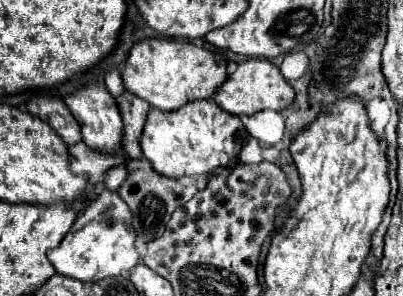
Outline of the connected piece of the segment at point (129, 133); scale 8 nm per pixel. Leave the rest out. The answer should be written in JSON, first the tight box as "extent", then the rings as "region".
{"extent":[116,92,150,158],"region":[[[124,92],[116,98],[118,110],[122,112],[122,124],[124,124],[124,134],[122,134],[122,148],[130,158],[140,158],[142,150],[138,144],[138,136],[142,132],[142,126],[146,122],[146,114],[150,110],[150,104],[146,100],[134,96],[132,92]]]}

